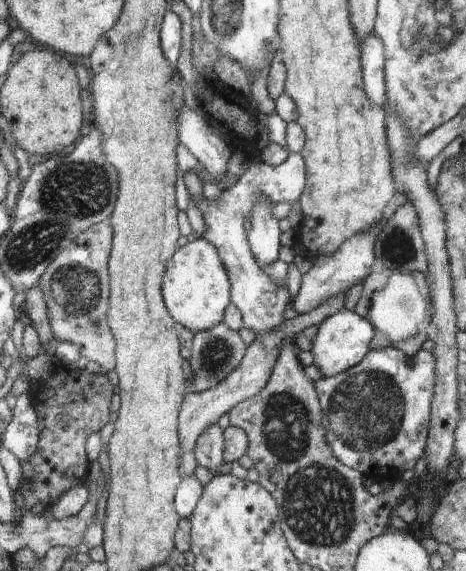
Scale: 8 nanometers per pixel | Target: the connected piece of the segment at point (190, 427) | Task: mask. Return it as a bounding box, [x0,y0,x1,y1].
[177,290,349,477]

